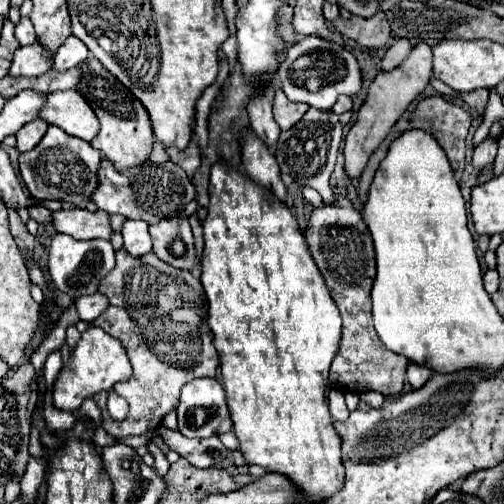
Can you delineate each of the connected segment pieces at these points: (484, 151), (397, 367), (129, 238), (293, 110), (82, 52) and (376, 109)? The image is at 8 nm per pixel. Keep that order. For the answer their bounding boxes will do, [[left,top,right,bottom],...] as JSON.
[[470,139,498,169],[306,191,408,399],[122,221,152,257],[274,89,308,129],[54,35,88,69],[344,43,432,181]]

